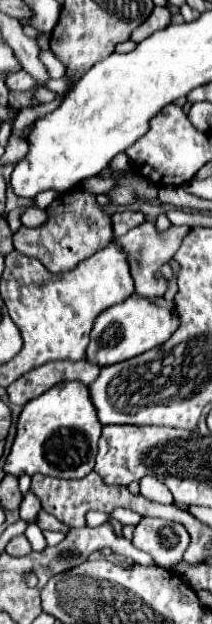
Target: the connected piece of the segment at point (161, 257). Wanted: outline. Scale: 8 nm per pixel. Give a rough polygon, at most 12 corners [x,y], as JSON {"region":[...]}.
{"region":[[143,222],[117,238],[127,250],[135,294],[157,298],[169,280],[167,264],[189,226],[165,232]]}

